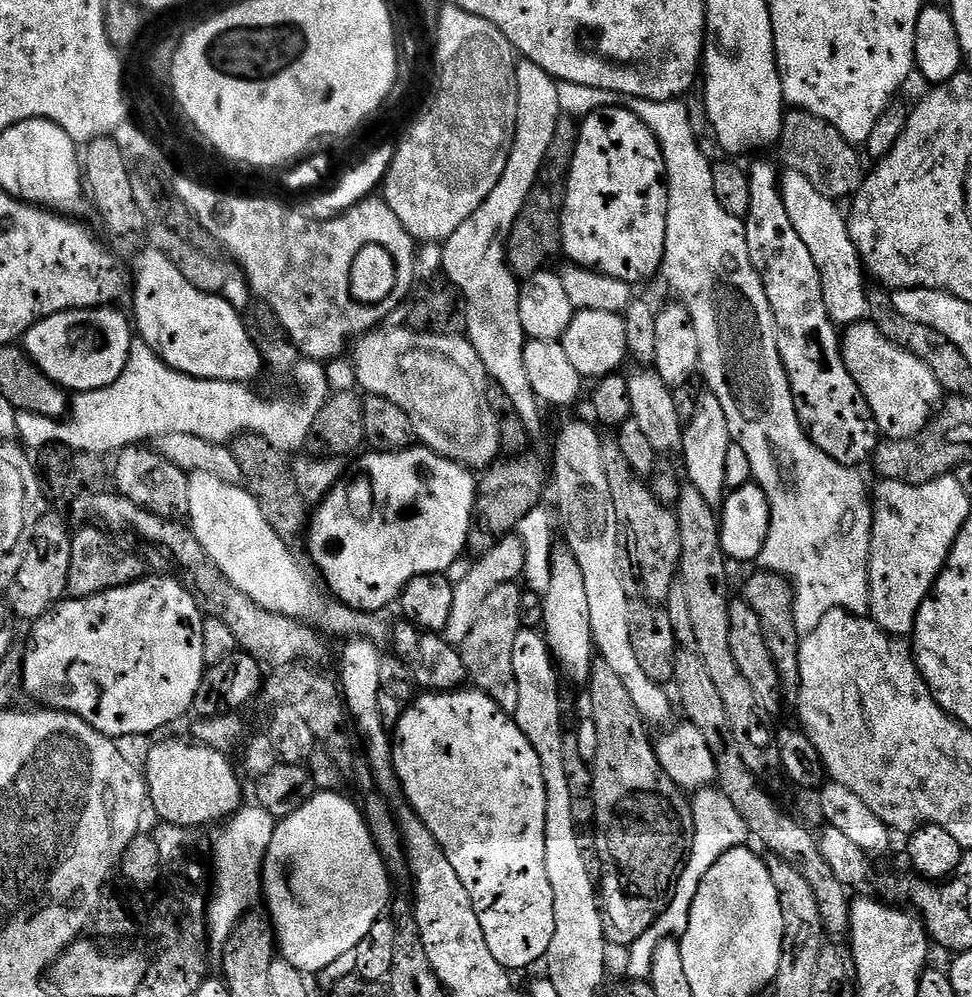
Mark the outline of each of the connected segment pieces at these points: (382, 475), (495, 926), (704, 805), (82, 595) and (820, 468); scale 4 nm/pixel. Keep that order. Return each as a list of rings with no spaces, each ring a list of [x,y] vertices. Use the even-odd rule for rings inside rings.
[[[423,446],[404,448],[400,452],[378,452],[372,450],[367,454],[369,456],[361,455],[359,457],[361,460],[353,468],[351,465],[350,474],[345,475],[343,480],[339,480],[332,488],[331,494],[325,500],[321,500],[315,511],[311,513],[306,529],[306,541],[308,540],[308,552],[312,555],[312,560],[316,563],[317,570],[324,575],[324,580],[328,583],[329,589],[327,588],[327,591],[339,603],[345,604],[347,608],[354,608],[357,612],[380,614],[380,611],[387,604],[395,605],[399,601],[400,592],[414,578],[418,578],[422,574],[434,574],[435,572],[447,573],[448,567],[465,555],[470,526],[472,525],[472,515],[474,514],[478,480],[463,464],[456,464],[452,460],[442,458],[437,452],[432,452]]]
[[[468,691],[424,692],[417,695],[400,713],[400,721],[394,729],[392,761],[405,801],[415,810],[418,818],[426,822],[430,834],[438,838],[438,846],[442,846],[446,858],[450,858],[450,866],[454,866],[462,886],[466,886],[466,894],[470,894],[470,902],[474,902],[478,922],[482,922],[482,934],[486,934],[486,946],[490,946],[490,954],[494,954],[503,968],[528,968],[547,957],[550,942],[554,938],[554,890],[550,890],[550,878],[546,875],[546,782],[542,778],[542,762],[538,762],[538,753],[534,746],[530,746],[530,738],[522,734],[515,719],[502,711],[498,702],[491,700],[485,692]]]
[[[705,786],[699,789],[691,797],[690,803],[694,818],[694,846],[690,850],[686,870],[682,870],[678,878],[678,886],[674,890],[674,898],[668,909],[658,917],[650,932],[642,934],[642,938],[638,938],[630,945],[629,952],[632,953],[628,956],[628,974],[626,974],[628,980],[647,981],[651,977],[658,945],[669,938],[683,937],[690,922],[690,906],[694,906],[694,897],[698,894],[698,886],[702,886],[702,878],[706,878],[714,862],[718,862],[724,854],[735,848],[743,848],[749,843],[750,833],[746,822],[742,822],[742,814],[734,810],[734,802],[730,802],[730,798],[726,798],[719,787]]]
[[[80,526],[80,529],[75,529],[74,535],[72,537],[72,549],[70,550],[70,574],[68,575],[68,591],[67,595],[71,597],[73,600],[85,600],[86,598],[90,598],[91,596],[97,596],[98,594],[102,594],[103,592],[109,592],[110,590],[114,590],[115,588],[121,588],[122,586],[130,586],[135,582],[135,580],[143,580],[146,576],[146,564],[143,559],[135,551],[127,552],[126,549],[123,548],[125,545],[123,543],[115,544],[114,541],[111,540],[113,537],[109,535],[107,531],[103,527],[100,526]]]
[[[683,99],[679,100],[632,100],[630,104],[632,113],[639,118],[644,125],[651,130],[654,138],[660,144],[664,155],[664,174],[668,186],[668,217],[666,218],[666,246],[664,247],[664,262],[662,265],[662,277],[668,283],[668,288],[673,292],[675,299],[683,304],[692,320],[694,331],[698,336],[698,350],[700,351],[699,375],[704,375],[703,383],[707,391],[712,392],[722,402],[722,411],[726,414],[726,426],[732,435],[732,443],[742,446],[746,458],[750,458],[750,470],[752,480],[766,494],[769,500],[770,524],[769,534],[766,536],[765,545],[758,559],[758,564],[765,572],[777,572],[792,585],[792,597],[794,598],[794,622],[796,628],[802,634],[810,633],[830,610],[846,610],[855,616],[868,616],[870,612],[870,578],[868,577],[868,563],[870,562],[870,538],[872,537],[872,501],[870,488],[864,485],[864,480],[859,476],[855,467],[840,464],[834,458],[830,458],[807,434],[804,433],[802,422],[796,413],[794,398],[790,390],[788,375],[784,369],[782,358],[778,354],[778,342],[776,341],[776,323],[770,302],[766,298],[766,290],[760,281],[760,275],[750,262],[750,254],[746,246],[746,230],[744,221],[738,217],[732,217],[722,208],[718,197],[714,194],[714,174],[712,173],[713,161],[705,156],[696,144],[694,133],[690,130],[689,115]]]

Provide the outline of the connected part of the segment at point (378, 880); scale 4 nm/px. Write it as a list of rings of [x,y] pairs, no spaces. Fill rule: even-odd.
[[[317,791],[309,795],[306,803],[298,806],[294,814],[283,817],[277,823],[274,838],[270,838],[270,850],[266,850],[264,859],[262,896],[266,904],[268,900],[266,911],[276,927],[279,955],[305,974],[324,972],[343,956],[351,957],[358,942],[370,934],[370,926],[374,926],[374,922],[381,920],[389,911],[393,895],[388,867],[372,841],[363,811],[340,795],[339,791]]]

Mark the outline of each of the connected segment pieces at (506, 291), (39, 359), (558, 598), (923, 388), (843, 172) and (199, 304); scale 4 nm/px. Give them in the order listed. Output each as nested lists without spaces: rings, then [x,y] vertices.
[[[521,59],[516,66],[516,81],[518,82],[518,118],[514,130],[514,142],[510,150],[510,158],[506,162],[506,170],[502,170],[502,178],[498,178],[498,186],[490,190],[490,198],[450,234],[448,240],[443,241],[444,267],[443,275],[453,286],[460,291],[464,303],[468,309],[468,326],[466,339],[478,350],[478,358],[482,358],[482,366],[488,372],[488,379],[493,384],[502,386],[506,390],[506,398],[514,402],[514,412],[518,418],[522,418],[522,426],[526,426],[529,437],[536,438],[544,432],[544,420],[540,417],[542,402],[534,394],[534,386],[530,386],[530,378],[526,378],[526,366],[524,365],[524,345],[526,337],[522,330],[522,318],[518,314],[518,302],[520,301],[521,281],[508,269],[508,235],[518,218],[522,214],[522,206],[526,206],[526,198],[530,190],[536,187],[536,179],[546,158],[546,150],[550,150],[550,142],[554,138],[554,126],[562,119],[562,113],[558,106],[558,81],[542,66],[534,62]]]
[[[119,307],[75,308],[59,312],[36,325],[22,337],[22,347],[53,382],[72,394],[102,390],[110,386],[122,374],[130,346],[134,339],[134,328],[129,317],[119,312]]]
[[[556,546],[550,558],[550,582],[543,592],[544,623],[542,635],[552,651],[553,661],[565,681],[587,685],[594,663],[594,645],[590,630],[590,605],[586,603],[586,582],[582,582],[582,566],[567,546]]]
[[[871,322],[847,325],[842,332],[840,356],[866,398],[881,437],[890,440],[910,438],[924,429],[941,407],[942,389],[938,378],[930,374],[930,366],[891,344],[877,325]]]
[[[785,111],[778,151],[784,159],[785,169],[805,176],[810,186],[818,190],[818,194],[831,200],[847,201],[855,197],[864,185],[866,167],[856,153],[859,152],[857,145],[849,144],[846,138],[842,138],[842,134],[838,134],[838,130],[834,130],[834,126],[809,112]]]
[[[145,247],[143,250],[136,253],[132,264],[132,276],[130,272],[130,280],[136,285],[132,288],[132,312],[134,317],[134,328],[138,333],[139,339],[146,342],[146,346],[150,346],[150,350],[154,350],[154,354],[158,354],[164,363],[171,366],[176,372],[181,372],[187,376],[193,376],[199,380],[221,380],[222,382],[238,382],[239,384],[248,384],[252,379],[259,374],[260,370],[265,367],[264,360],[259,356],[258,350],[255,348],[254,342],[251,341],[248,327],[245,324],[245,317],[239,312],[236,313],[236,308],[228,300],[223,300],[225,297],[220,294],[213,294],[211,292],[203,292],[194,286],[190,286],[190,282],[186,282],[186,278],[182,278],[182,273],[179,272],[178,266],[174,266],[172,259],[168,257],[167,252],[161,250],[159,247],[151,248]]]

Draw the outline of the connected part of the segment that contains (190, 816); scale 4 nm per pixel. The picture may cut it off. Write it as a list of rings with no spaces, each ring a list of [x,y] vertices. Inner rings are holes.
[[[185,738],[185,740],[164,740],[164,741],[161,742],[161,744],[154,745],[153,748],[150,749],[149,752],[148,752],[148,768],[146,767],[146,783],[148,785],[148,798],[149,798],[149,801],[150,801],[151,811],[152,811],[152,808],[153,808],[153,810],[156,811],[158,815],[161,816],[159,819],[161,821],[163,821],[163,823],[172,824],[176,828],[183,828],[185,830],[193,830],[192,828],[200,828],[200,827],[203,826],[203,824],[212,824],[212,823],[215,822],[215,820],[220,820],[219,822],[224,822],[224,821],[227,821],[229,818],[235,816],[236,813],[239,812],[241,807],[242,807],[242,801],[240,801],[240,780],[241,780],[241,777],[238,775],[238,772],[237,772],[238,777],[236,777],[236,772],[235,772],[234,769],[232,769],[232,764],[228,760],[231,760],[231,759],[229,759],[229,757],[227,755],[225,755],[225,753],[219,752],[218,750],[214,750],[213,748],[207,748],[205,746],[205,744],[195,743],[191,739],[188,739],[188,738]]]

